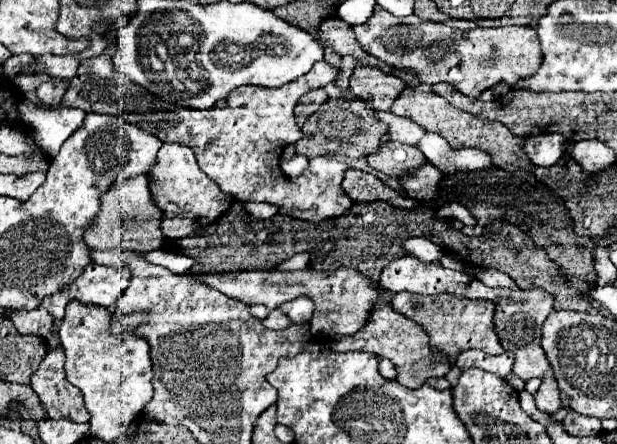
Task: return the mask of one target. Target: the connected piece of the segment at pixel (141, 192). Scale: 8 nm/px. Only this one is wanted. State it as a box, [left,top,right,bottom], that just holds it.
[85,178,167,252]

